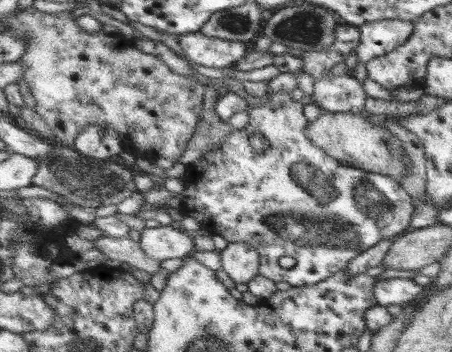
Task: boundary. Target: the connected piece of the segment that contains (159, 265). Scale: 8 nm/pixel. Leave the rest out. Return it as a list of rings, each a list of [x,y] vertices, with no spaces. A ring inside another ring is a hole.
[[[104,235],[93,241],[97,249],[101,249],[113,264],[118,262],[128,262],[152,274],[159,274],[163,269],[163,261],[149,256],[141,246],[140,241],[133,240],[132,237],[115,238]]]

